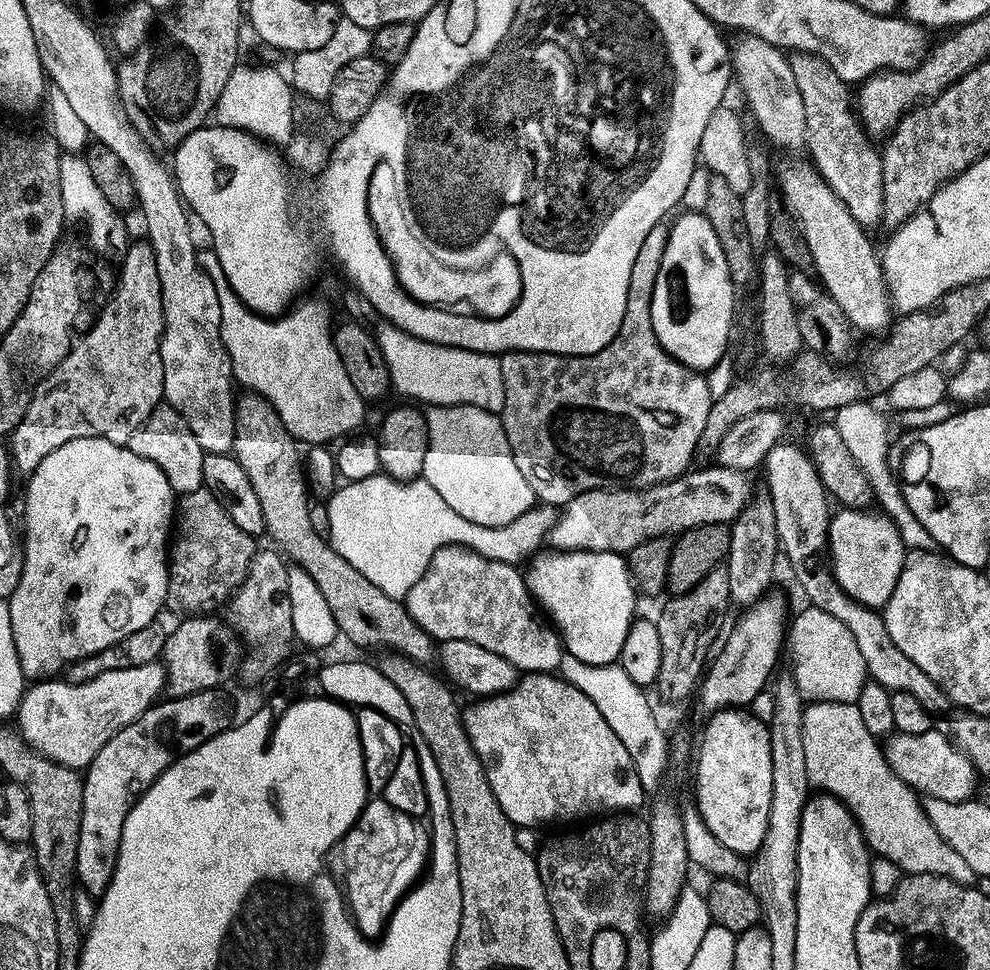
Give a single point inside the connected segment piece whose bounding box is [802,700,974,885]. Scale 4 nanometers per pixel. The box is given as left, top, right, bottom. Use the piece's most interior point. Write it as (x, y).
(843, 759)

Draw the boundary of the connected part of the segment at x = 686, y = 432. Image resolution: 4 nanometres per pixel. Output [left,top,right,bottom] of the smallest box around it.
[499,222,714,506]

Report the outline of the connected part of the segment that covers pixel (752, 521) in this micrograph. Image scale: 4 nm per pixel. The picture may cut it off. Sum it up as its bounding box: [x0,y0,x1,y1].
[726,496,780,608]

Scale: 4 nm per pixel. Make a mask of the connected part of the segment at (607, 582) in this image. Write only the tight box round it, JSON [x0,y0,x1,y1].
[524,550,638,664]

